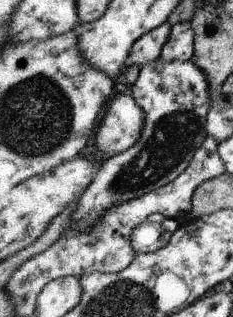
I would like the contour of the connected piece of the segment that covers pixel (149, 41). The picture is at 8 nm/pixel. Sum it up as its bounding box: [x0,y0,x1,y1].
[127,21,173,69]

